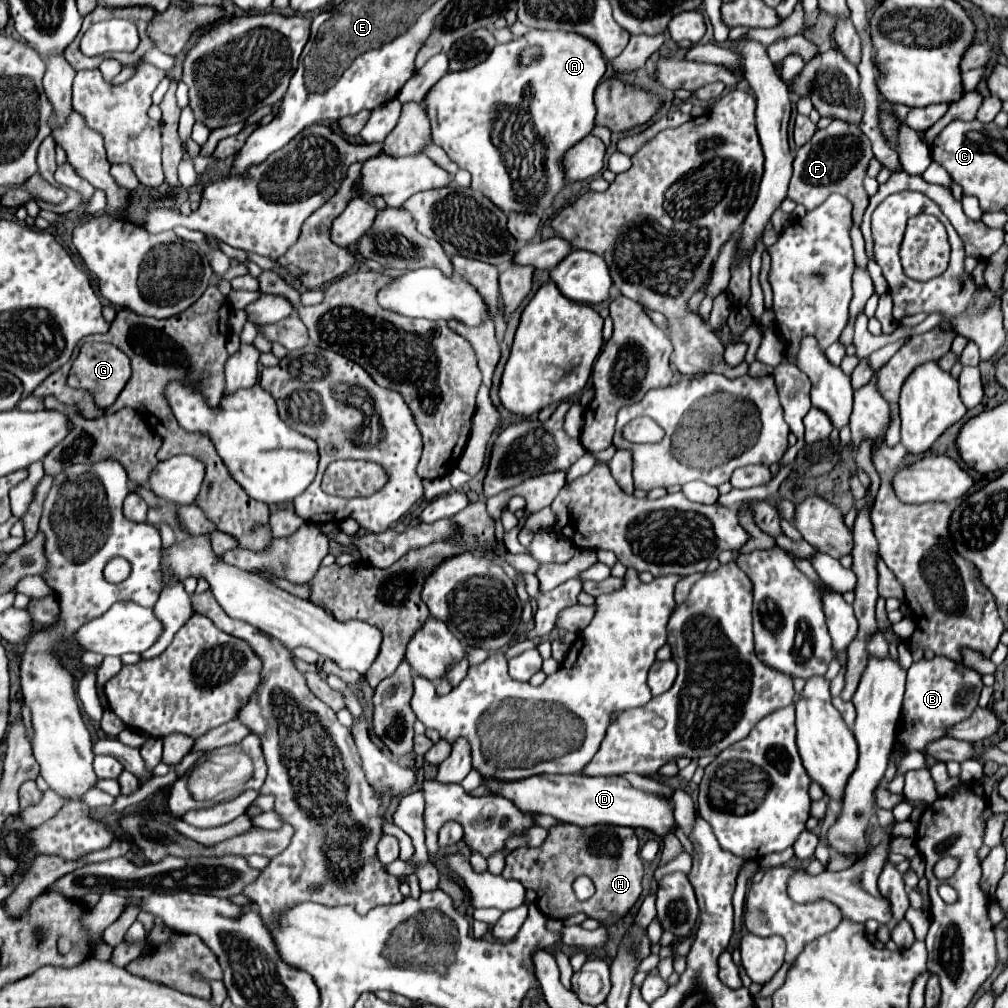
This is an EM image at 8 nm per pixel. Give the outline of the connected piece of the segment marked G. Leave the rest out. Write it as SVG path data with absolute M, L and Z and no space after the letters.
M113 344L107 346L81 346L81 352L77 356L77 360L73 362L71 374L69 374L69 384L73 388L85 388L95 396L95 402L103 408L111 406L111 400L117 400L119 392L123 390L123 386L127 384L127 380L131 378L131 362L127 360L127 356L115 348Z

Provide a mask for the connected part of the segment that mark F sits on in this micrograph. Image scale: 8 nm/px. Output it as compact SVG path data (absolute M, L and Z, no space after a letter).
M833 120L827 128L817 130L815 136L797 150L793 162L793 178L789 182L789 198L797 204L803 204L807 210L815 210L819 204L823 204L823 200L827 200L827 196L841 194L851 200L853 222L859 226L863 212L869 206L869 194L865 192L863 178L871 158L871 140L861 132L861 128L843 120Z

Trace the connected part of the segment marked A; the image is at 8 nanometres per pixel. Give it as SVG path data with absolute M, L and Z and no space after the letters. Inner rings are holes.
M531 30L523 38L517 38L505 46L497 44L489 58L477 66L461 72L447 72L427 92L423 106L431 120L433 140L459 168L471 174L471 188L483 192L497 208L503 208L507 214L543 214L547 208L551 208L553 198L565 186L565 152L585 138L593 128L593 94L605 70L607 62L591 40L573 32ZM533 48L537 50L537 56L531 62L523 62L521 54Z

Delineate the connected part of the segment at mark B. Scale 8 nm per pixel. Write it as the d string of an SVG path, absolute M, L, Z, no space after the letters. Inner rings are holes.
M935 656L931 660L921 658L915 664L911 664L907 672L907 692L903 702L903 714L901 714L901 728L895 738L895 746L891 750L891 760L899 766L903 756L909 750L925 752L927 744L947 736L947 730L955 724L967 720L971 712L977 708L979 694L983 690L981 674L967 668L967 680L963 680L965 666L947 658L947 656Z

